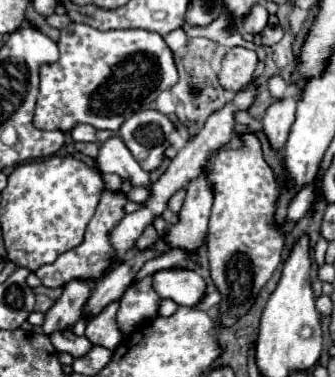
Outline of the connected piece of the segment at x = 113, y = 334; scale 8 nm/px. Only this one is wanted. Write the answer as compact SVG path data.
M109 305L109 309L105 309L105 313L101 313L101 317L95 317L93 321L87 323L85 337L93 345L107 347L109 351L113 351L119 345L123 335L121 335L121 331L117 327L115 313L117 313L117 305Z

